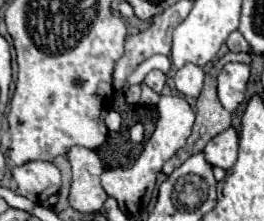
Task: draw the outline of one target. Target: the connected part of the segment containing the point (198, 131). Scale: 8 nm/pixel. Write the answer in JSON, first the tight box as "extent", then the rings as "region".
{"extent":[163,72,231,176],"region":[[[213,72],[205,76],[205,88],[203,88],[201,96],[197,98],[195,116],[197,118],[195,118],[195,124],[193,124],[193,132],[191,132],[187,144],[177,154],[173,154],[173,158],[169,158],[163,164],[163,174],[165,176],[169,176],[189,156],[201,152],[211,138],[215,138],[219,132],[223,132],[231,126],[231,114],[219,104],[217,76]]]}

